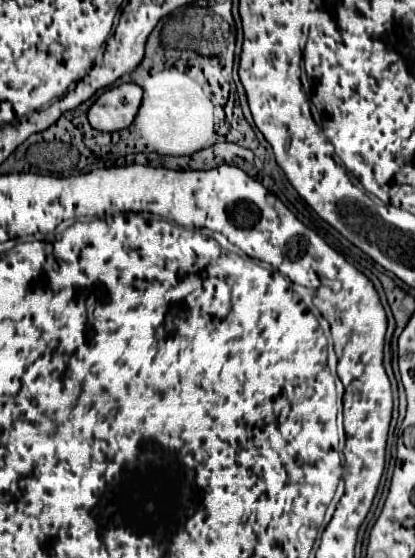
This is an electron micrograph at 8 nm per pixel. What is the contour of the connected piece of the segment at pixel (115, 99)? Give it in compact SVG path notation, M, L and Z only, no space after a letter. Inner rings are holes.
M134 82L106 90L90 108L88 120L100 132L124 130L132 124L142 100L142 88Z

